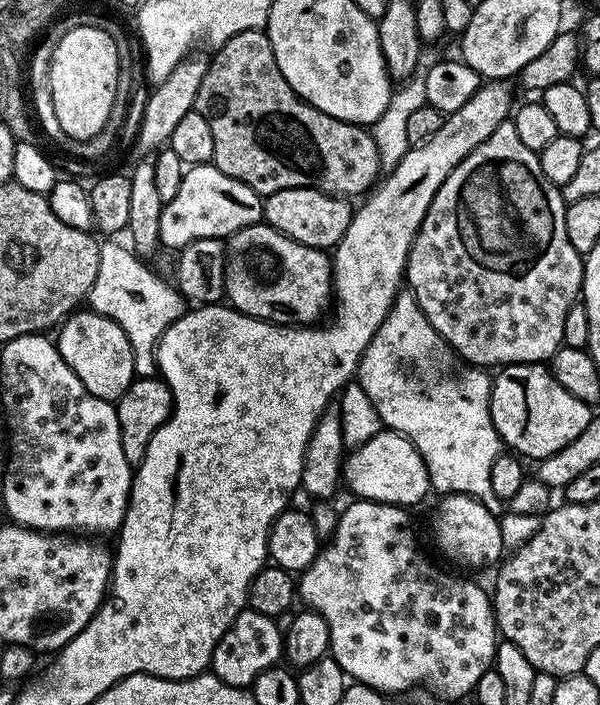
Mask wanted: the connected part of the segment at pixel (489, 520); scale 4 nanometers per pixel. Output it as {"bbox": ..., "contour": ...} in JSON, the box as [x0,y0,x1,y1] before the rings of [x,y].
{"bbox":[432,494,506,568],"contour":[[[466,494],[440,496],[438,502],[440,505],[437,506],[436,517],[432,520],[432,536],[436,539],[441,554],[456,564],[465,564],[468,568],[484,568],[487,564],[499,565],[505,555],[506,545],[502,542],[497,513],[486,510],[482,502]]]}

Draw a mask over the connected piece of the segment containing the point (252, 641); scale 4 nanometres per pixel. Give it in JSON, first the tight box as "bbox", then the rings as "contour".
{"bbox":[211,607,284,689],"contour":[[[245,607],[234,618],[234,622],[222,634],[218,646],[212,655],[211,675],[235,688],[251,689],[254,678],[262,674],[262,670],[277,667],[281,663],[284,651],[284,632],[271,616]]]}

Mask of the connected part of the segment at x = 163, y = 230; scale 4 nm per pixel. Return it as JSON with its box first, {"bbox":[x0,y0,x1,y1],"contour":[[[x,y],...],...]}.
{"bbox":[160,164,264,250],"contour":[[[193,164],[178,186],[178,194],[165,204],[160,219],[160,242],[166,249],[179,250],[202,238],[227,238],[246,226],[261,223],[264,201],[250,186],[222,174],[215,164]]]}

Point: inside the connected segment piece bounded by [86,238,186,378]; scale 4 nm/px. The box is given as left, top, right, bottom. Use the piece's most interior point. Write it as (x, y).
(126, 291)

